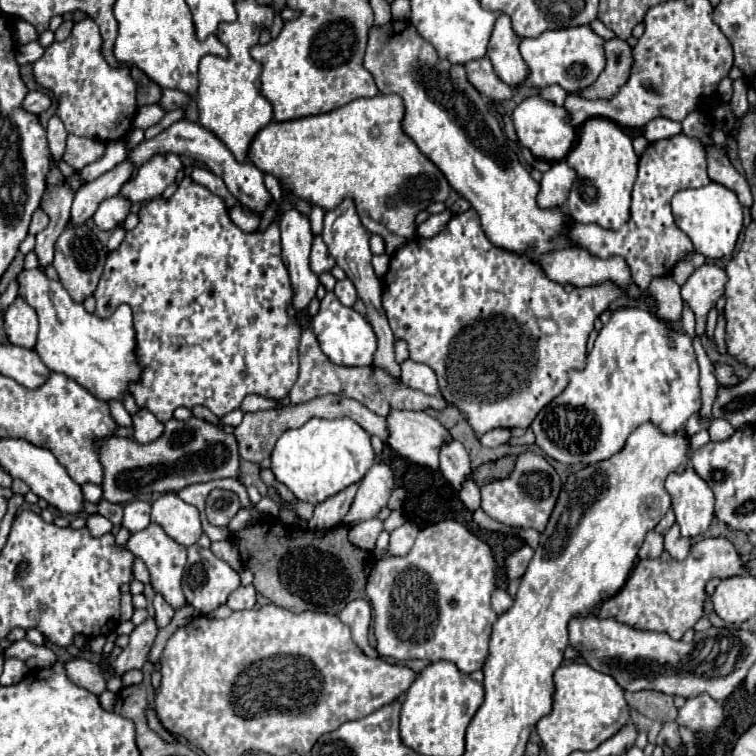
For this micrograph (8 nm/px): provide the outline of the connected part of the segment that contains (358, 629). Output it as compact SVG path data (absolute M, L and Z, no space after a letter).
M354 599L354 601L350 601L350 603L338 613L338 617L340 617L342 623L346 623L346 625L350 627L354 643L356 643L368 657L376 657L376 655L378 655L376 649L370 647L370 643L368 643L370 613L372 613L372 609L370 609L370 603L368 603L368 601L364 601L364 599Z

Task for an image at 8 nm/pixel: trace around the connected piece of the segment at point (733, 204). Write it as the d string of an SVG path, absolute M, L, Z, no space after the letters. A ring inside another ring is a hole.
M708 183L698 189L686 189L678 191L672 199L672 213L676 219L676 225L690 237L694 243L696 253L710 257L710 259L720 259L726 255L732 255L738 235L742 231L742 205L734 191L718 185L718 183Z

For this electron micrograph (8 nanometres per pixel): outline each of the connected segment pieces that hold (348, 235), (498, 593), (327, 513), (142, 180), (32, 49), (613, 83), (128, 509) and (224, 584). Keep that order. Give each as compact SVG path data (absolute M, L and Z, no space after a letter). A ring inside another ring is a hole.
M344 199L336 209L328 211L324 217L324 231L322 231L322 239L330 251L330 255L336 259L336 265L348 275L348 279L358 287L358 297L364 301L368 315L366 319L370 321L376 339L378 339L378 351L374 355L374 367L384 369L392 379L400 379L400 365L394 359L394 333L388 325L386 313L382 309L382 283L376 277L374 269L372 269L372 253L370 253L370 233L364 229L364 225L360 225L360 217L356 213L354 201L352 199Z
M496 589L494 591L494 595L492 595L492 609L498 615L502 615L504 611L508 611L512 607L512 603L514 603L514 599L506 591L502 591L502 589Z
M354 483L354 485L346 487L344 491L328 497L322 503L318 503L316 511L314 511L314 517L308 521L308 527L314 529L314 531L324 531L324 529L338 527L342 523L342 517L348 511L358 487L360 487L360 483Z
M156 153L152 155L146 165L140 165L138 173L130 177L124 187L124 199L132 203L144 203L154 197L160 197L162 191L174 183L178 171L182 169L180 155L174 153Z
M30 41L30 43L26 43L26 45L22 45L18 49L18 57L16 59L18 59L20 65L24 65L24 63L38 61L42 55L44 55L44 47L38 41Z
M614 37L614 39L608 39L604 43L604 51L606 51L604 71L600 73L600 77L592 85L578 89L576 91L578 97L612 99L630 79L630 71L632 71L632 65L634 65L632 47L626 41Z
M132 501L124 505L124 519L122 527L126 527L130 533L142 531L150 525L150 503L146 501Z
M198 545L188 547L188 563L182 577L182 591L202 615L208 615L220 603L226 603L228 595L240 587L240 575L224 561L220 561L210 549L200 549Z

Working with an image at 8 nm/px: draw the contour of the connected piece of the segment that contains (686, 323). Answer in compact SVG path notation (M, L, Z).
M684 305L684 313L682 313L680 325L682 325L682 329L684 329L692 339L696 339L696 331L694 331L694 313L692 313L690 307L686 307L686 305Z

